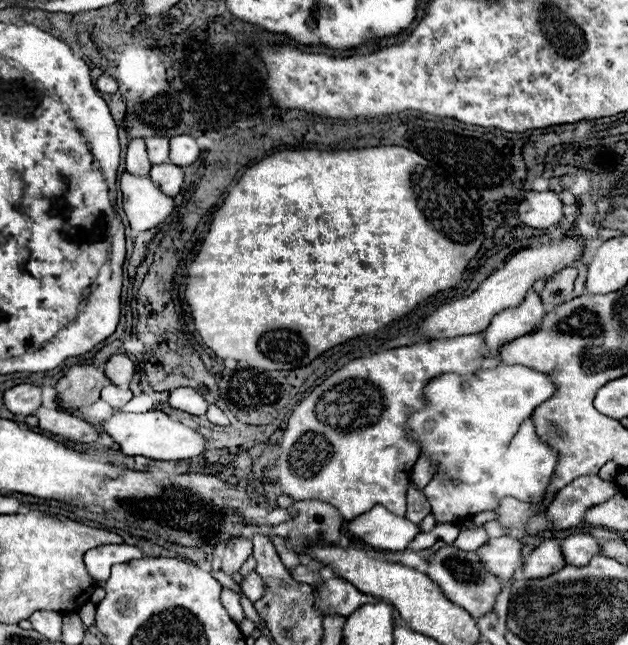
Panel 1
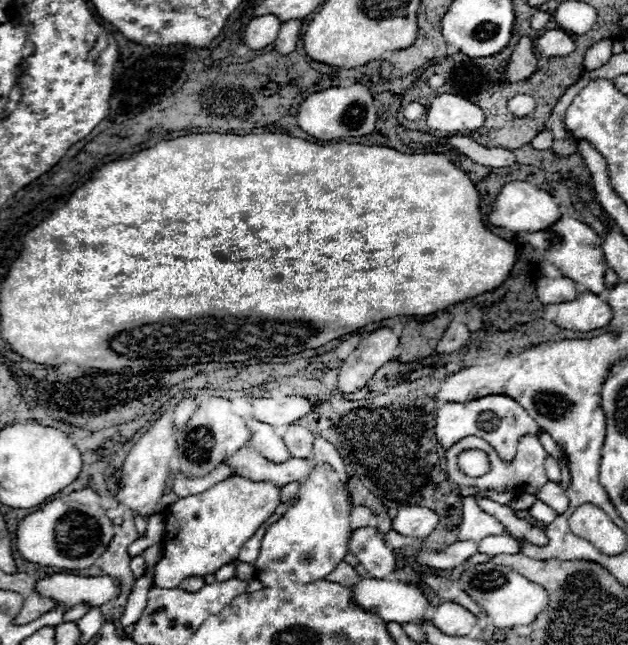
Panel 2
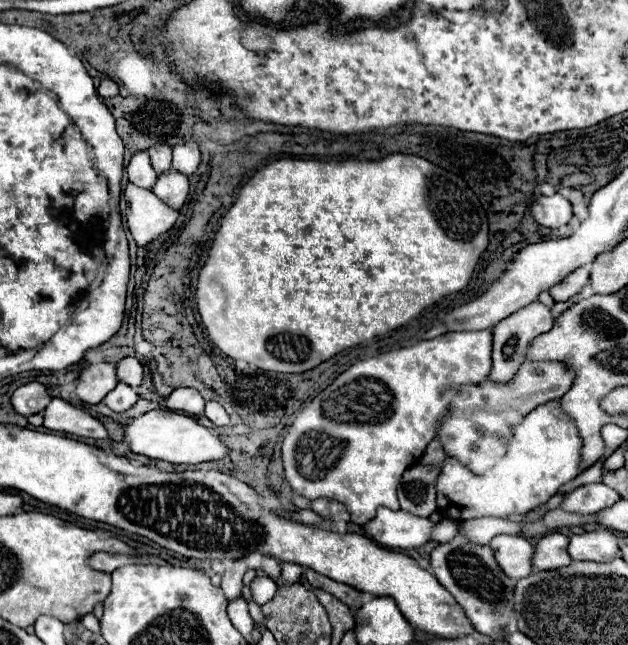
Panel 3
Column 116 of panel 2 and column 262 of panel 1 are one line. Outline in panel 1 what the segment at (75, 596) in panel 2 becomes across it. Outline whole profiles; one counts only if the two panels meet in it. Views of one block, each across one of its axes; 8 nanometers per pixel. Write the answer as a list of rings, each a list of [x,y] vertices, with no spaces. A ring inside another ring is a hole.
[[[256,572],[248,574],[248,576],[242,580],[240,586],[242,586],[242,592],[244,592],[252,602],[260,600],[260,596],[264,594],[264,582],[262,582],[262,578],[260,578]]]

